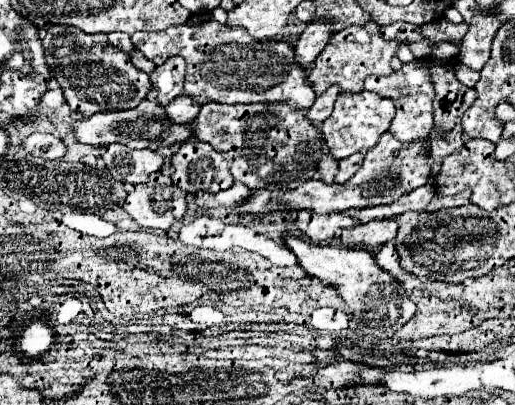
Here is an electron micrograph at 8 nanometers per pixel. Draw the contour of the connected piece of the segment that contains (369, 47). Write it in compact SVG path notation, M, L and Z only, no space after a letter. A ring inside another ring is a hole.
M374 21L366 23L364 27L346 27L338 35L332 35L330 45L316 57L314 67L308 71L308 83L314 87L316 97L322 95L330 85L338 83L344 91L362 91L364 79L368 75L390 75L390 59L396 55L398 47L404 41L386 41L378 33L378 25Z

